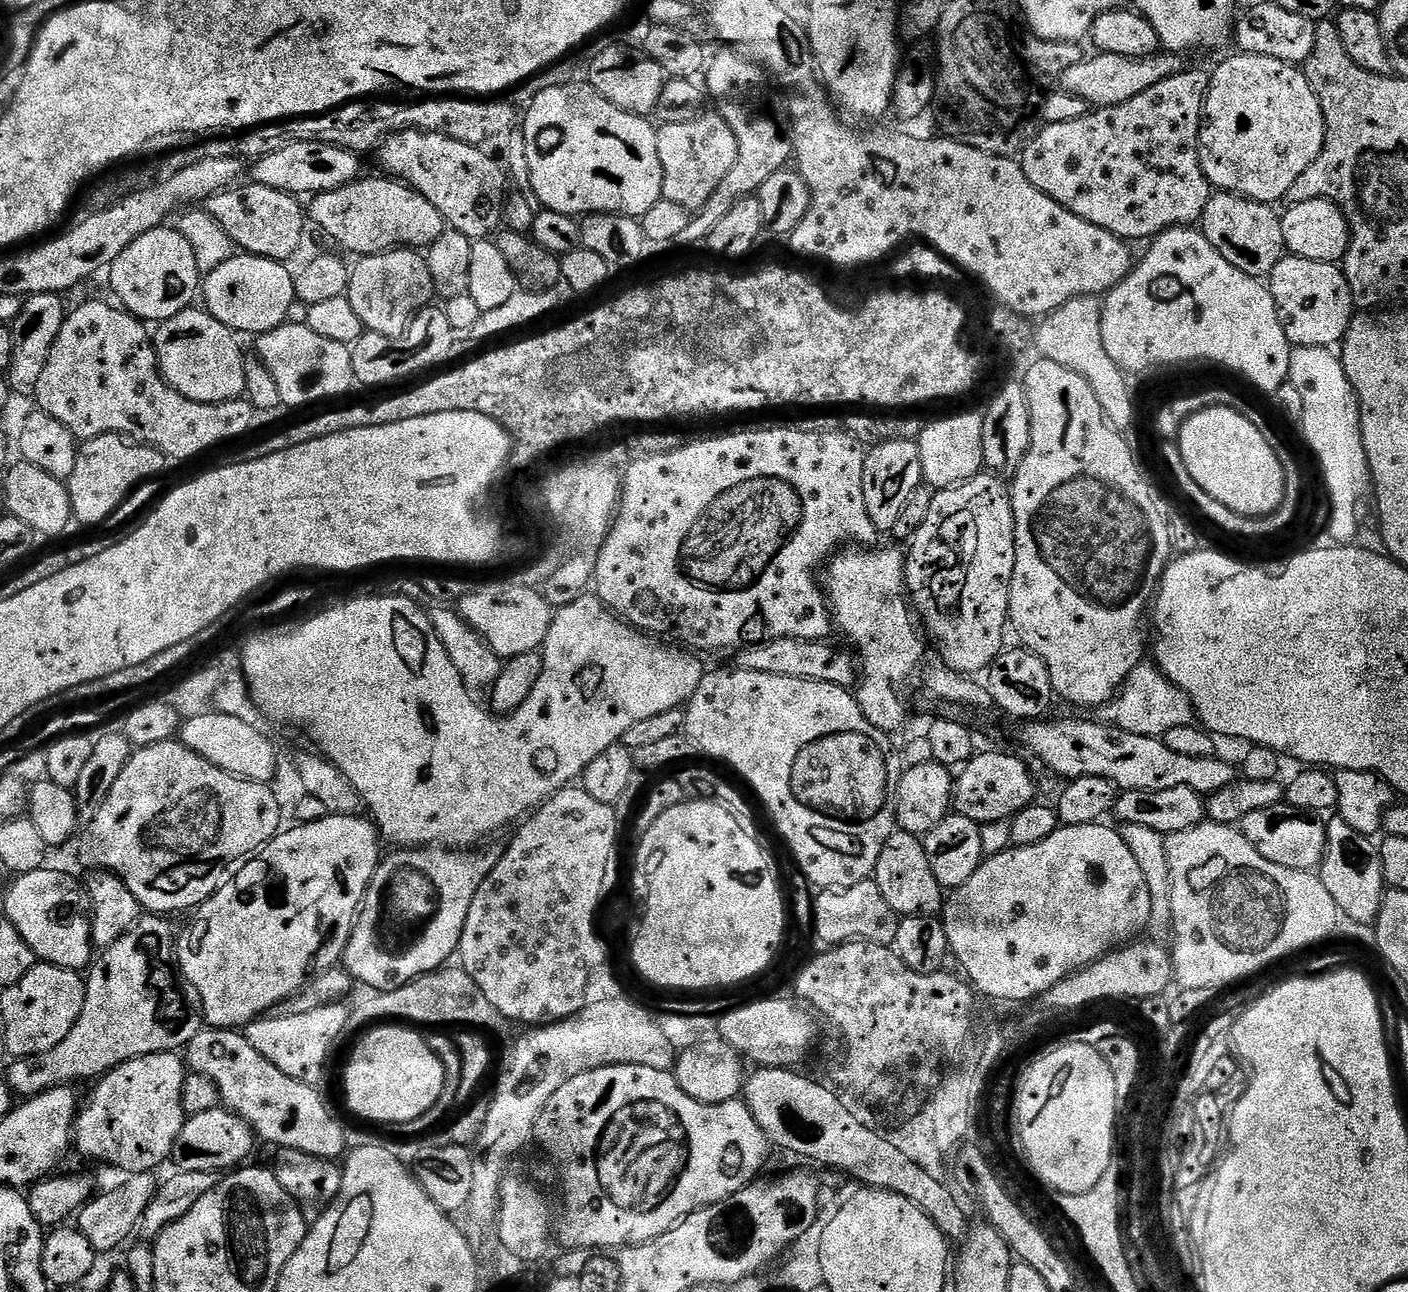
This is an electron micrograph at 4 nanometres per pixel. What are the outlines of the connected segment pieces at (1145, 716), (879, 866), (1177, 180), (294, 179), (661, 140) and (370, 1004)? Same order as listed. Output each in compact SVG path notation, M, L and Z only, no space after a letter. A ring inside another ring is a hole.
M1142 662L1129 674L1120 691L1103 705L1103 712L1107 723L1143 736L1163 734L1166 730L1174 730L1174 726L1186 726L1194 720L1190 698L1182 689L1174 686L1174 682L1167 680L1152 662Z
M904 828L889 832L882 846L878 846L870 879L878 886L878 894L886 898L886 906L890 906L897 914L932 914L935 913L936 903L940 901L942 888L934 870L930 870L924 841L917 833Z
M1181 70L1175 72L1170 78L1158 82L1158 86L1150 86L1150 90L1142 90L1142 94L1138 94L1138 98L1130 98L1130 102L1122 102L1118 106L1109 108L1088 110L1085 116L1076 116L1073 120L1060 120L1057 124L1046 125L1024 148L1022 167L1026 178L1030 178L1030 182L1034 182L1034 186L1038 186L1038 190L1042 190L1042 194L1054 198L1054 202L1058 202L1062 206L1066 206L1066 210L1078 214L1078 218L1082 218L1102 230L1110 230L1110 234L1121 236L1123 240L1129 242L1144 239L1147 241L1149 238L1159 236L1168 228L1195 225L1206 210L1206 202L1214 194L1214 189L1209 184L1200 165L1200 125L1204 118L1204 99L1208 93L1209 79L1207 71L1187 72L1187 70Z
M292 140L289 144L273 147L270 154L260 156L251 165L251 183L273 187L274 190L288 192L297 198L307 197L317 192L329 192L334 188L341 188L350 182L361 179L361 157L349 148L339 148L333 144L324 144L322 141Z
M705 111L692 120L661 123L656 128L658 158L662 158L663 199L678 202L678 206L690 214L695 214L702 206L706 206L706 202L710 202L710 194L718 190L718 182L730 174L730 166L734 166L734 158L738 158L734 130L730 130L719 111L711 111Z
M444 968L436 972L433 970L423 973L422 976L404 986L403 984L382 990L380 994L368 997L367 994L359 997L349 1009L350 1014L345 1015L344 1026L347 1030L360 1030L380 1018L394 1016L404 1018L406 1022L420 1024L460 1024L456 1026L469 1026L484 1028L494 1035L505 1040L515 1039L518 1031L515 1021L505 1015L500 1008L494 1006L489 996L474 982L474 978L467 969Z

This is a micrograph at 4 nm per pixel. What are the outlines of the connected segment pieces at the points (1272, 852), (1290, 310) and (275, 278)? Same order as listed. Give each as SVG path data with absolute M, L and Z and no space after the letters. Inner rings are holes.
M1284 802L1266 810L1254 810L1254 814L1246 814L1238 827L1246 842L1250 842L1250 846L1254 846L1254 850L1258 850L1266 862L1303 872L1319 869L1326 850L1326 824L1323 819L1312 814L1301 814Z
M1285 254L1278 266L1274 266L1270 291L1289 344L1298 348L1332 348L1343 341L1354 315L1354 305L1340 264L1314 262L1310 258Z
M233 254L222 266L218 266L212 272L207 273L202 280L202 300L206 303L206 310L218 322L222 322L226 327L232 329L237 334L243 332L253 332L259 334L262 332L273 332L281 324L289 319L292 312L292 304L297 303L293 273L288 272L289 265L278 260L268 260L266 257L253 256L249 254Z

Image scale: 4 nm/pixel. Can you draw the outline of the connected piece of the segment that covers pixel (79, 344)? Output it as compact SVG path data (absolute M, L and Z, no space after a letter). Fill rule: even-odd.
M88 300L65 315L64 325L46 358L42 376L34 391L35 407L39 411L62 422L77 441L114 435L131 440L155 452L157 457L164 459L165 456L168 460L184 460L219 440L242 435L251 426L254 409L246 398L203 404L171 388L164 381L156 362L154 340L150 332L144 329L147 328L145 321L139 320L123 307L112 304Z

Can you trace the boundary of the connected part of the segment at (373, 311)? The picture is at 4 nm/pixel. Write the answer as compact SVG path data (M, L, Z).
M393 248L391 252L378 252L373 256L362 256L355 261L350 268L348 277L347 298L350 306L362 318L365 329L369 332L397 336L406 330L408 321L422 308L429 307L433 303L434 285L432 275L428 269L428 261L419 251L411 248Z

